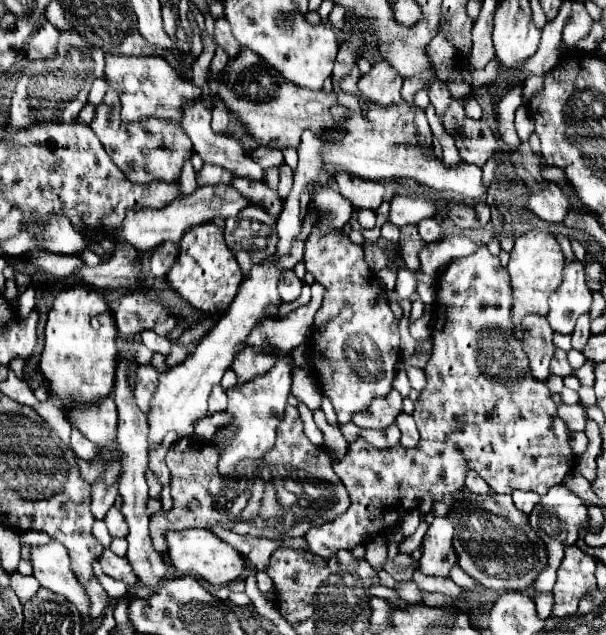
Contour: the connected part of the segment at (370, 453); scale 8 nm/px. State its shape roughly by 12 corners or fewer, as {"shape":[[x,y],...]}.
{"shape":[[486,246],[438,276],[420,446],[358,438],[352,504],[308,530],[352,550],[466,472],[546,494],[572,432],[514,334]]}

